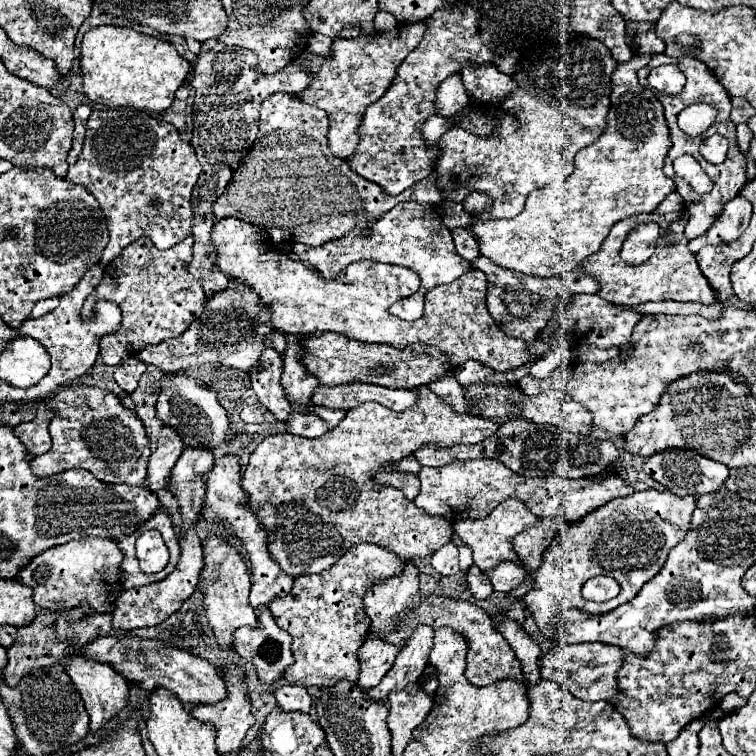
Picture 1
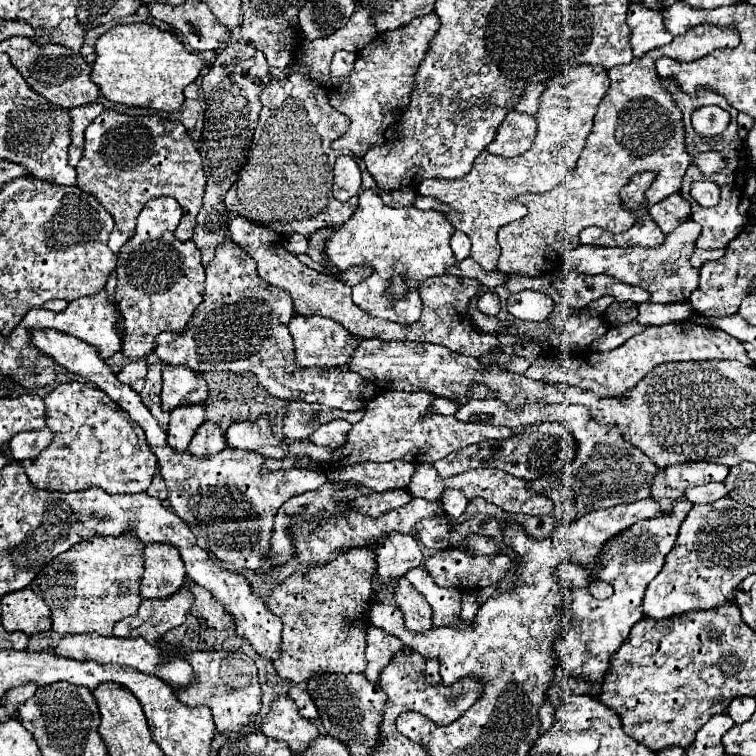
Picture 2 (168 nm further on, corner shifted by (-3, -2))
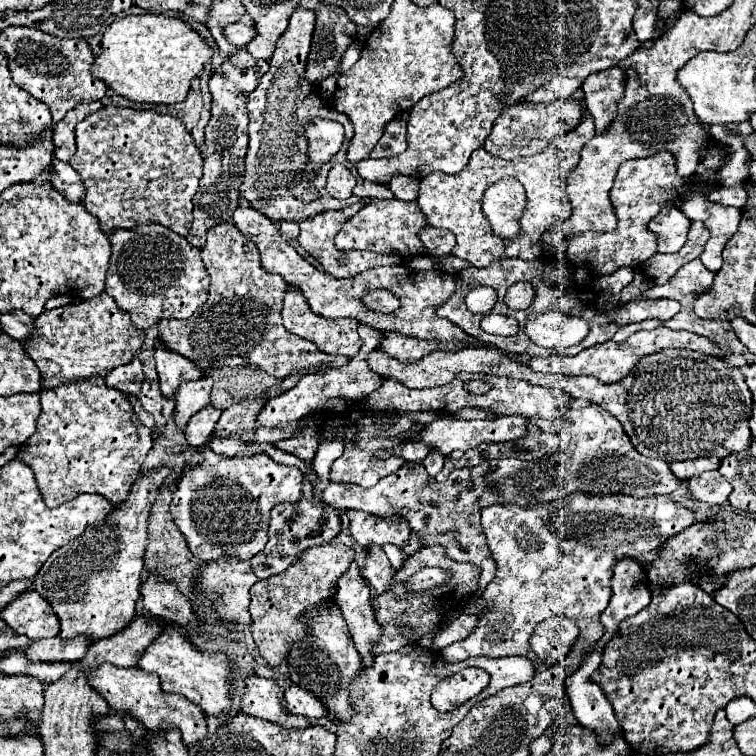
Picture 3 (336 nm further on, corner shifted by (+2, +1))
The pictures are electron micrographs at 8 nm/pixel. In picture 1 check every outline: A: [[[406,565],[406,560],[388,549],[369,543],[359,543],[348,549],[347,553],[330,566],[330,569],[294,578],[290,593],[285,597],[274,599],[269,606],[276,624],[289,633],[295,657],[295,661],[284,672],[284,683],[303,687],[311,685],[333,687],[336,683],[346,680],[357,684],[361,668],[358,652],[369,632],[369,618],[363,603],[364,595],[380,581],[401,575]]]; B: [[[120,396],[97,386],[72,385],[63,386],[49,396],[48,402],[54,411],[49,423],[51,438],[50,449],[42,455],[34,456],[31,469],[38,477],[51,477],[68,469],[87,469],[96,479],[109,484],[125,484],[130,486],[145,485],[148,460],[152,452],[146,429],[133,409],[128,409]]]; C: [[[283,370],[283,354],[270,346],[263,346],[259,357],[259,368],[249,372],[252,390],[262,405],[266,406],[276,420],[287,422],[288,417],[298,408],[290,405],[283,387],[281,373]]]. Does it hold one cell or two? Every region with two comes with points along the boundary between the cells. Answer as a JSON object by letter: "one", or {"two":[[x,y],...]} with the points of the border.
{"A":"one","B":"one","C":"one"}

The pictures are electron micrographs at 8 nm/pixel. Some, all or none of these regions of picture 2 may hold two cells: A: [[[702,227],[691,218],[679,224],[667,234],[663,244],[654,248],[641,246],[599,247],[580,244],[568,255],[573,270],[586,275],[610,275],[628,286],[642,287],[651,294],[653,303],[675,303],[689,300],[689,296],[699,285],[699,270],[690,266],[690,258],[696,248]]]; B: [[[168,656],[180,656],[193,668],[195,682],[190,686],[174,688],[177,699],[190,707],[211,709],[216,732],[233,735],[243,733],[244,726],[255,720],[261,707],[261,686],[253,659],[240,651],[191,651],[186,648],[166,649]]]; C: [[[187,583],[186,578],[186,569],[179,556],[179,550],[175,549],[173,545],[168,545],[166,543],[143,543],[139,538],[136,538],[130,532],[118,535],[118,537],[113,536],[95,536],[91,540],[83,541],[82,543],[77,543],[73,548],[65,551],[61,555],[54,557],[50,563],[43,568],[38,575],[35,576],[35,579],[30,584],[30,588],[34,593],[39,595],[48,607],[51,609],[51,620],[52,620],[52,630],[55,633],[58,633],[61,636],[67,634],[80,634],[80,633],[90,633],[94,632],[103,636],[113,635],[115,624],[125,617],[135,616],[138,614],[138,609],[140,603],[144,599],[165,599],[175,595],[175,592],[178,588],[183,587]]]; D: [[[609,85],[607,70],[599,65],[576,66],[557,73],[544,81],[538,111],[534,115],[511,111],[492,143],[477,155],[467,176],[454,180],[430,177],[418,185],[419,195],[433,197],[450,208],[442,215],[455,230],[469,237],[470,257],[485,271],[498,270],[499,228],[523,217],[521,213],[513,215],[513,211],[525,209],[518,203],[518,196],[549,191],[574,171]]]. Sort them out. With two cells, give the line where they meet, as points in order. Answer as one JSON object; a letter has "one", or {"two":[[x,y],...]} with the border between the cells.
{"A":"one","B":"one","C":{"two":[[146,544],[143,547],[144,567],[139,582],[139,596],[142,599]]},"D":{"two":[[534,115],[536,123],[535,136],[529,148],[524,152],[505,158],[485,150]]}}

